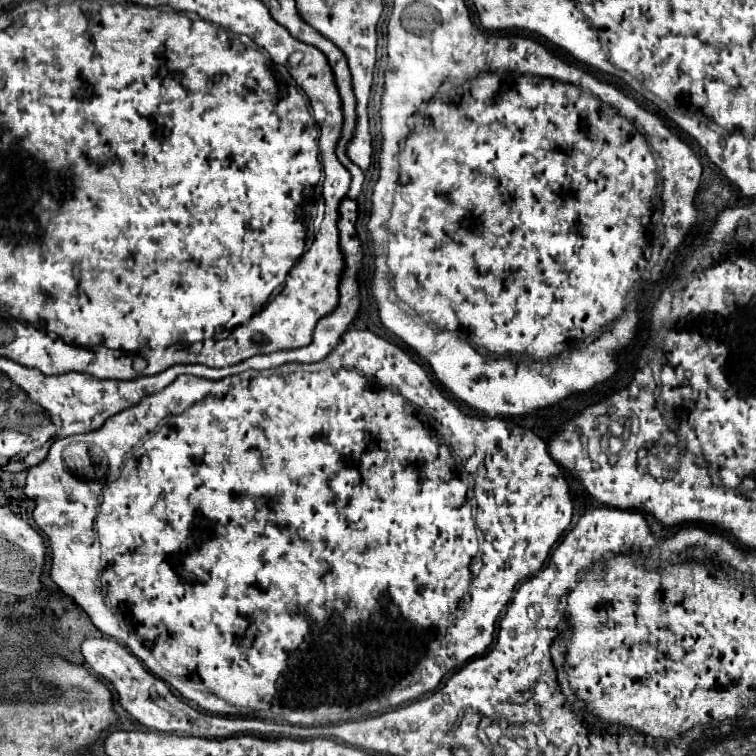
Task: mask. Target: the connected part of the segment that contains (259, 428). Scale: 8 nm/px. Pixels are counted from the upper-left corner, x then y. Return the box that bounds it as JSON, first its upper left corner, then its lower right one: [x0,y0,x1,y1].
[24,330,572,726]

